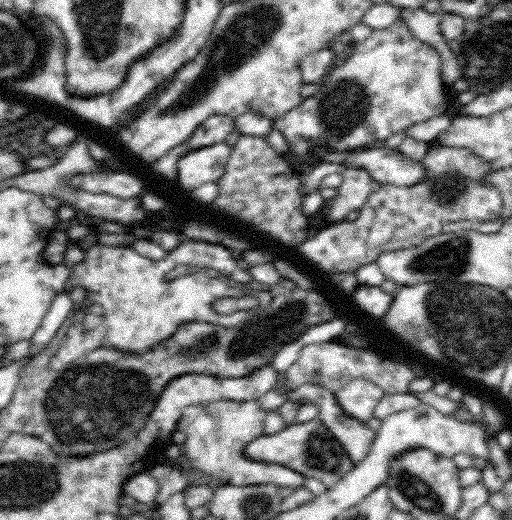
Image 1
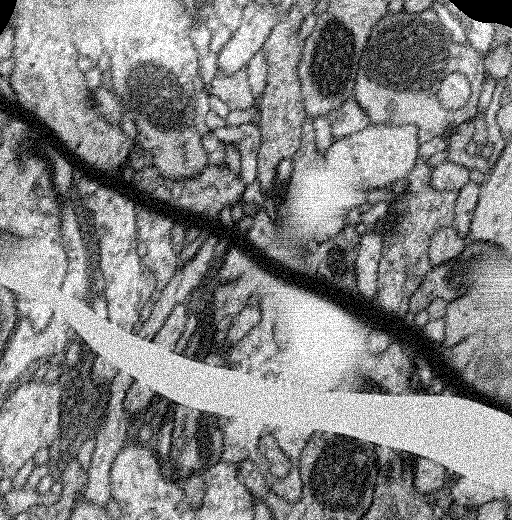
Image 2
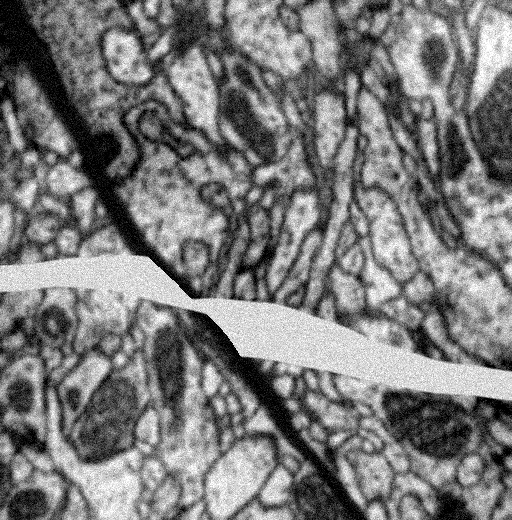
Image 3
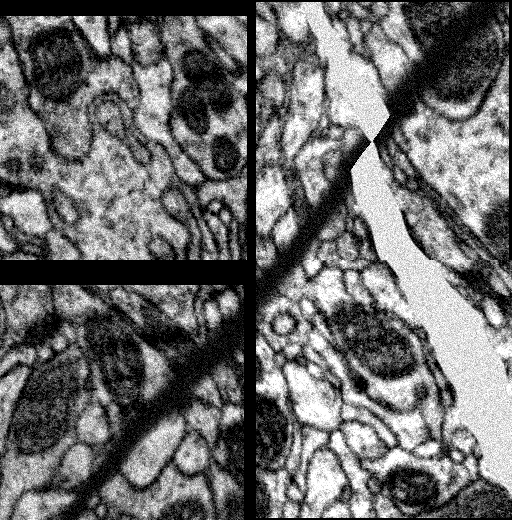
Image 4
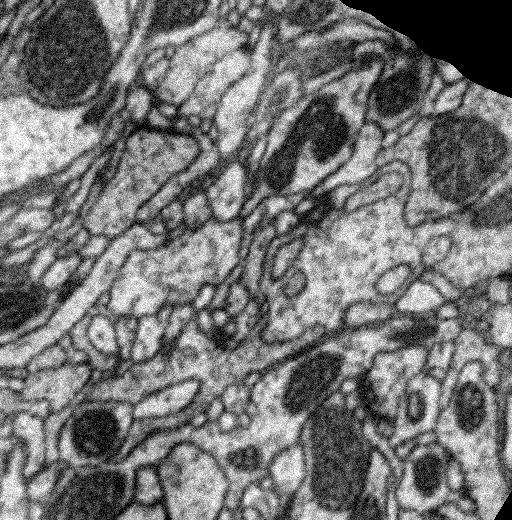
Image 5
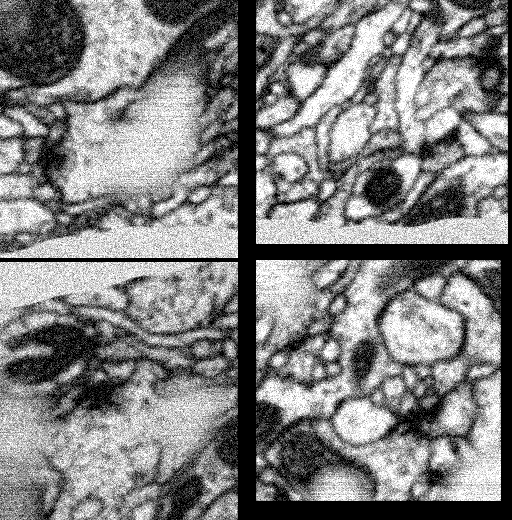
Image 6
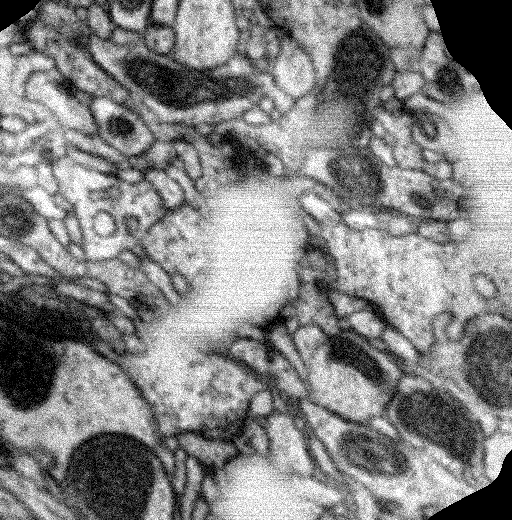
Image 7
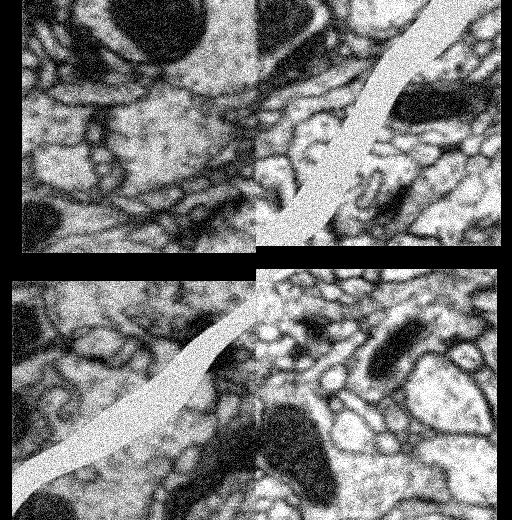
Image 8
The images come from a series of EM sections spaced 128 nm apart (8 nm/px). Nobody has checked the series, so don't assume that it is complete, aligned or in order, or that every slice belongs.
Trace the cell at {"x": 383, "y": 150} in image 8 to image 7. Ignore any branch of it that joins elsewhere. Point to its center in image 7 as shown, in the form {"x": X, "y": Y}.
{"x": 75, "y": 234}

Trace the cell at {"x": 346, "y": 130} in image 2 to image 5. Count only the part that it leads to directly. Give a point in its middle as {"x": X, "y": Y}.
{"x": 148, "y": 490}

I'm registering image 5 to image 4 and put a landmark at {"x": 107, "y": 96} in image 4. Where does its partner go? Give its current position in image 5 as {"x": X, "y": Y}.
{"x": 403, "y": 165}

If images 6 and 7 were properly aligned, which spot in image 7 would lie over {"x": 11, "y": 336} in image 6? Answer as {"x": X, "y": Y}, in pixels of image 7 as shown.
{"x": 348, "y": 416}

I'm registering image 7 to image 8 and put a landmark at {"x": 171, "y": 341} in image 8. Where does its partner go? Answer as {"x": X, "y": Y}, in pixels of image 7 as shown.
{"x": 335, "y": 276}

